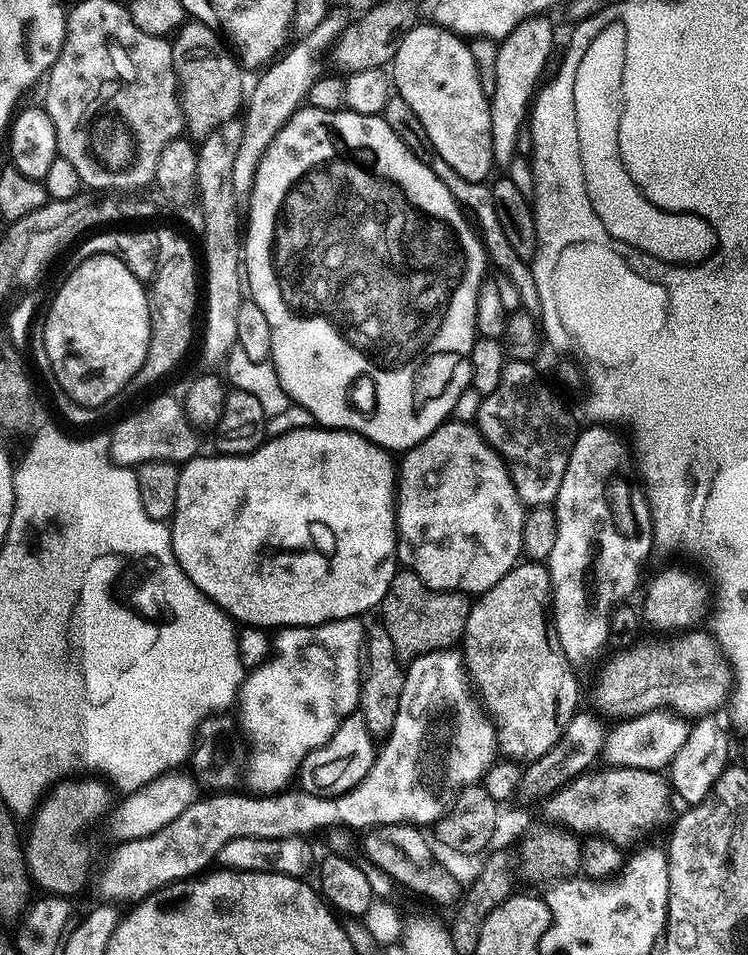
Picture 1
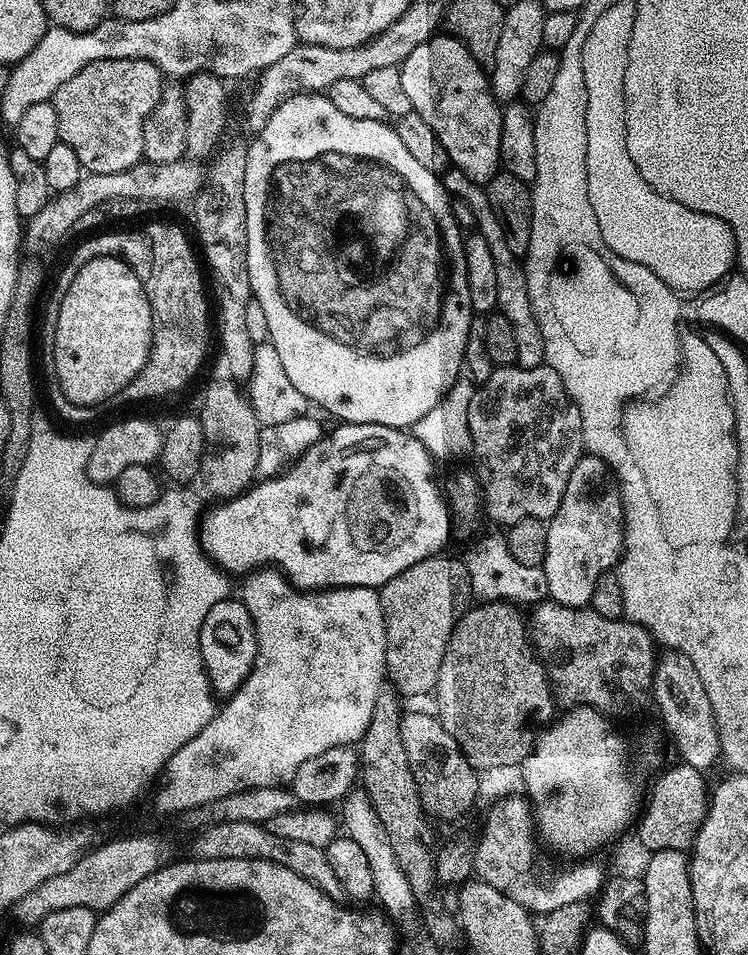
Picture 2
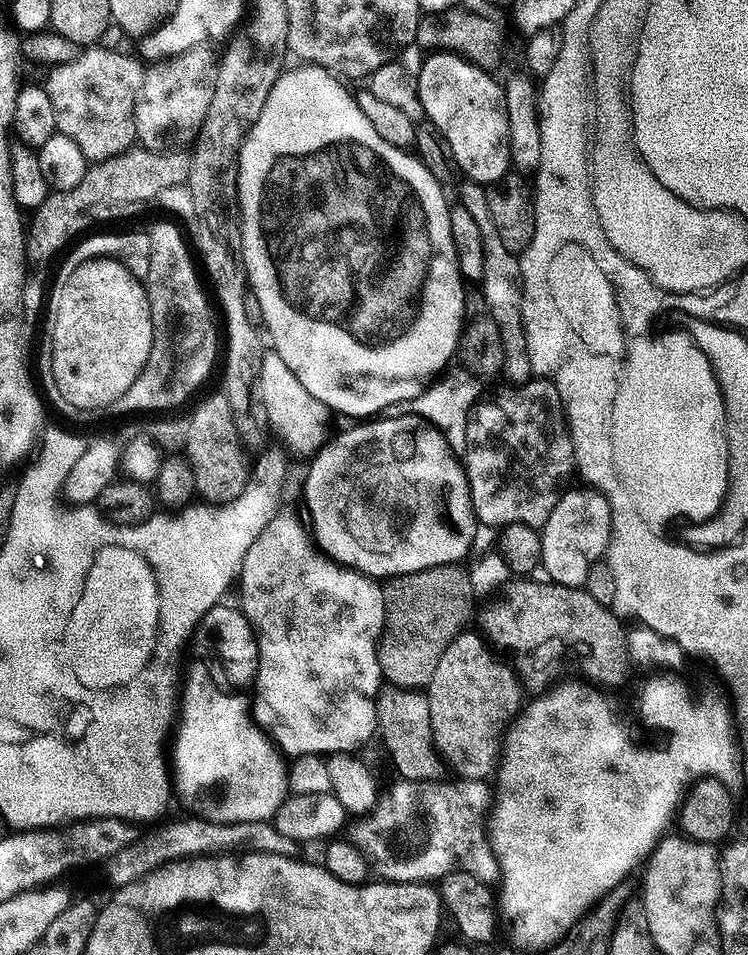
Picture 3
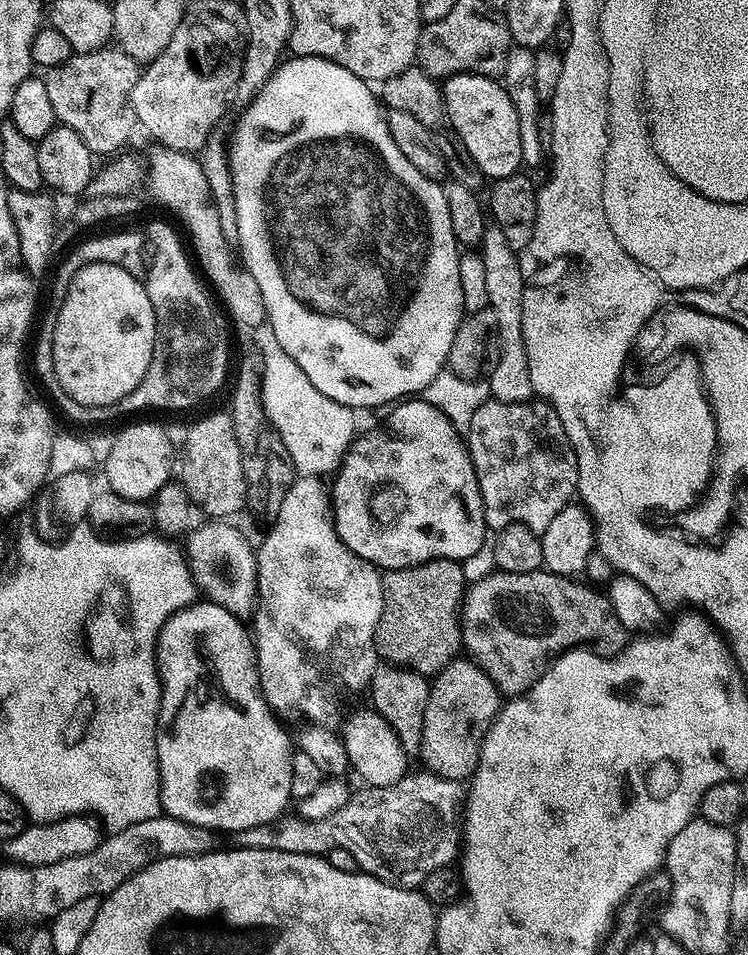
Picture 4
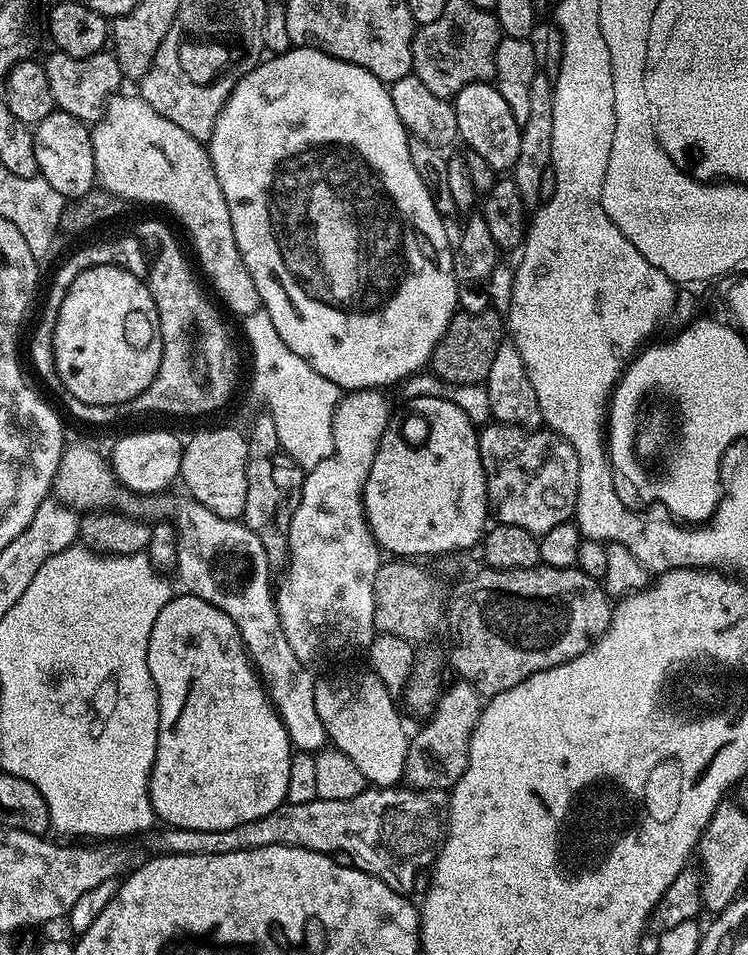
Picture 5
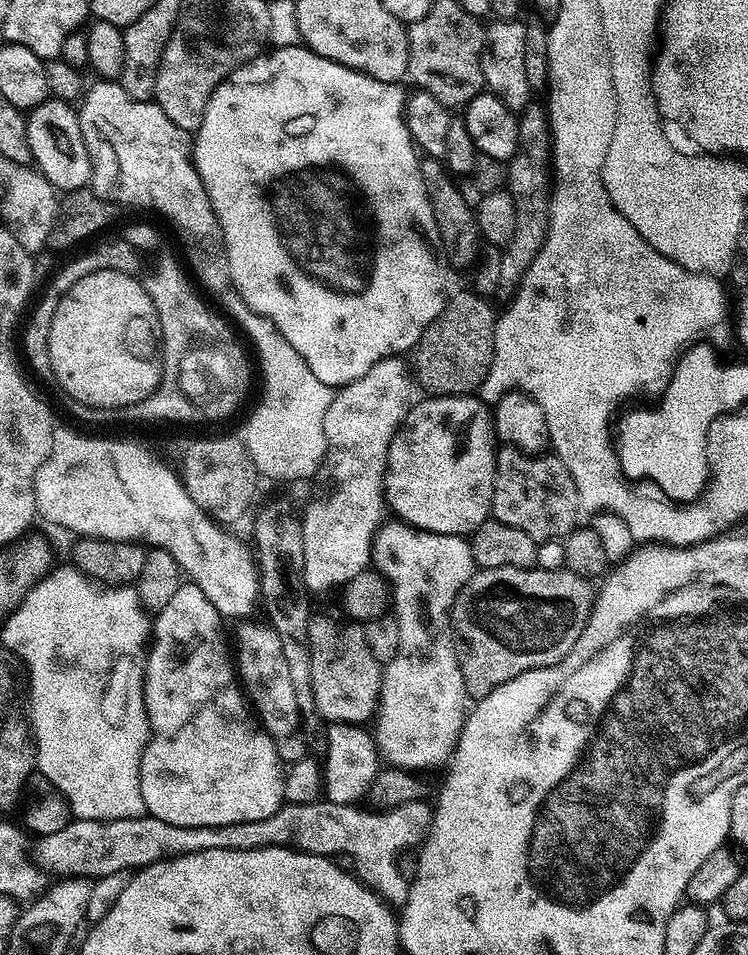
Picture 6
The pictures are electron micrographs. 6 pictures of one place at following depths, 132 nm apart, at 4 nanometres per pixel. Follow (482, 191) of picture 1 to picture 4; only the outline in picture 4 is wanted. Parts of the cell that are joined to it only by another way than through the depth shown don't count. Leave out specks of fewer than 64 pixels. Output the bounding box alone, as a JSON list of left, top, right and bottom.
[482,223,534,402]

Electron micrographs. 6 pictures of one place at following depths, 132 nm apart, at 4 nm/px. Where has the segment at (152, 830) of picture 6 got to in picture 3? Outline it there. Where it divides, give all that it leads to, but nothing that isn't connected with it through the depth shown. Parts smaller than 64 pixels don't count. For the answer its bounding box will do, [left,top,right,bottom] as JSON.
[350,778,501,886]

